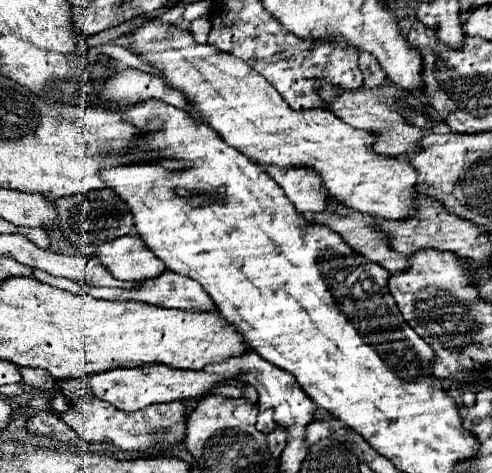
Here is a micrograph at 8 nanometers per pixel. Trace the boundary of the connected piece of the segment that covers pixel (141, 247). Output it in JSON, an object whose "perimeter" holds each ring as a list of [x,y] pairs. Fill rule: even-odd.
{"perimeter":[[[139,235],[121,237],[115,241],[101,243],[97,249],[99,261],[117,277],[129,281],[155,279],[167,271],[165,263],[149,251]]]}

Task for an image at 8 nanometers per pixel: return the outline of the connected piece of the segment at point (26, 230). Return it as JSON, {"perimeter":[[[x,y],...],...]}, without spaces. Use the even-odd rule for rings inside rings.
{"perimeter":[[[19,226],[19,234],[24,235],[40,248],[48,249],[50,247],[50,240],[47,236],[47,232],[42,228]]]}

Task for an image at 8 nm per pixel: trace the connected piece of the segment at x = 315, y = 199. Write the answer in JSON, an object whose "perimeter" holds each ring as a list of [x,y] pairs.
{"perimeter":[[[265,167],[299,213],[321,213],[327,209],[323,179],[305,167]]]}

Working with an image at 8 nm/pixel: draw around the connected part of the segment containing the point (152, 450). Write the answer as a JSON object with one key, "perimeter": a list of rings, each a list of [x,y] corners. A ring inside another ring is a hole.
{"perimeter":[[[83,397],[81,401],[69,401],[69,409],[61,413],[61,419],[87,443],[113,443],[123,451],[139,451],[147,455],[159,455],[171,451],[185,441],[187,423],[185,401],[171,401],[163,405],[149,405],[135,413],[123,413],[107,401],[95,397]]]}

